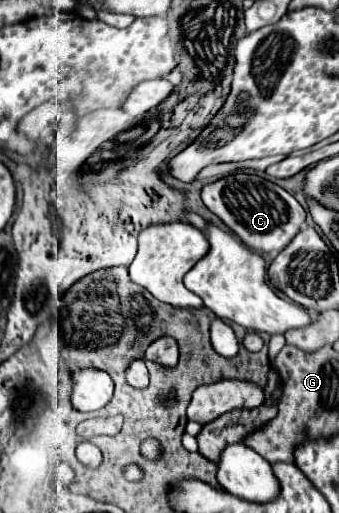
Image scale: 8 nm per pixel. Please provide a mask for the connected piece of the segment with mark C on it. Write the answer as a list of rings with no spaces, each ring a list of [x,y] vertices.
[[[235,174],[207,184],[201,192],[205,206],[217,214],[249,248],[259,252],[281,252],[301,230],[305,208],[281,186],[251,174]]]

